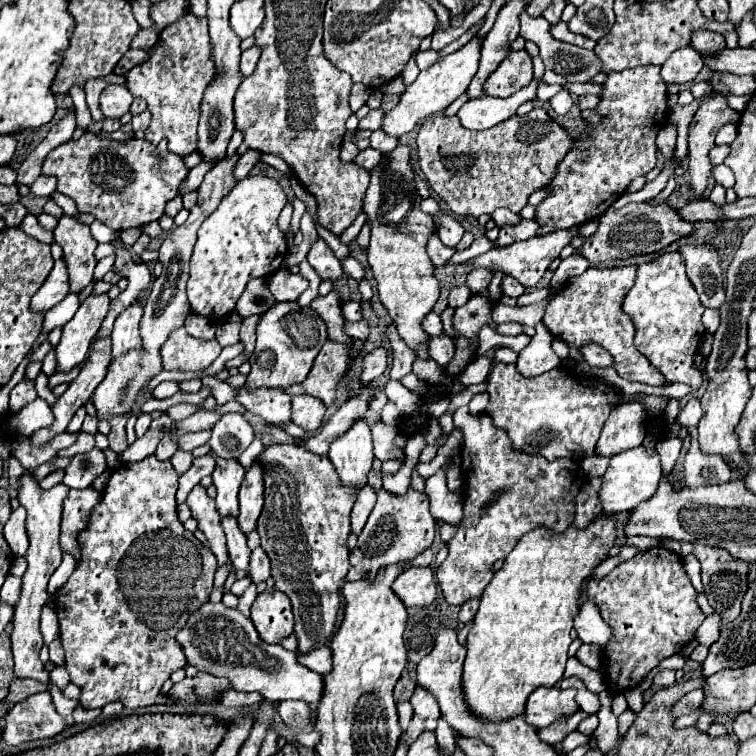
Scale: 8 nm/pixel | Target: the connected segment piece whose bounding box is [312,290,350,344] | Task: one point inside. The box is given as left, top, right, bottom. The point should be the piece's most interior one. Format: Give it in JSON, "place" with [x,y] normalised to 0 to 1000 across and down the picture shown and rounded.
{"place":[434,406]}

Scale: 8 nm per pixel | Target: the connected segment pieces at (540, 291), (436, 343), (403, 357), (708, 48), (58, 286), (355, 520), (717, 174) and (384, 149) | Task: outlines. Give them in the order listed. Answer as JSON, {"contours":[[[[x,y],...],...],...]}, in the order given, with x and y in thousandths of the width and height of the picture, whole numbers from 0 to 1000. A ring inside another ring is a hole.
{"contours":[[[[706,381],[702,386],[693,386],[693,389],[685,394],[685,402],[688,402],[688,405],[709,402],[709,399],[722,396],[726,386],[728,384],[725,381]]],[[[585,442],[585,444],[571,444],[569,447],[569,471],[582,484],[593,484],[601,474],[601,466],[603,466],[603,455],[595,444]]],[[[521,431],[513,434],[511,444],[513,444],[516,452],[519,452],[519,474],[521,474],[521,476],[519,476],[516,497],[519,497],[521,503],[532,503],[537,495],[545,492],[545,481],[548,481],[548,476],[550,476],[550,468],[529,450],[529,444],[524,442],[524,434],[521,434]]],[[[929,40],[929,42],[918,42],[915,45],[915,63],[931,79],[939,79],[942,74],[950,74],[960,63],[960,58],[958,58],[958,48],[952,48],[950,42]]],[[[74,344],[63,370],[58,378],[53,378],[53,386],[42,392],[42,410],[45,413],[61,413],[69,405],[74,405],[85,392],[90,389],[90,360],[85,344]]],[[[484,640],[484,643],[476,648],[474,661],[471,661],[471,667],[468,667],[463,681],[464,704],[468,704],[471,709],[479,704],[479,698],[481,698],[484,693],[484,685],[487,685],[487,680],[492,677],[495,667],[497,667],[497,648],[495,648],[489,640]]],[[[950,217],[942,222],[942,230],[944,230],[944,238],[950,243],[955,243],[958,249],[968,249],[971,246],[971,230],[968,225],[960,220],[960,217]]],[[[500,171],[492,175],[488,187],[489,194],[504,202],[513,202],[525,193],[526,184],[513,180],[505,171]]]]}

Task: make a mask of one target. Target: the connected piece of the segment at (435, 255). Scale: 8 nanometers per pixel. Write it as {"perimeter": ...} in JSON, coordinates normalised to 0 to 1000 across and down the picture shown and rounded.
{"perimeter":[[[571,310],[571,312],[566,315],[566,339],[569,339],[569,344],[571,344],[574,352],[590,349],[590,344],[593,344],[598,336],[601,336],[601,328],[587,325],[577,310]]]}

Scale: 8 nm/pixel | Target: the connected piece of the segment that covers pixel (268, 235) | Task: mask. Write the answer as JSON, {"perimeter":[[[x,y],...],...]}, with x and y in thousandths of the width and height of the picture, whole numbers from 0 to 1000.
{"perimeter":[[[325,233],[312,241],[291,272],[270,291],[251,341],[249,394],[257,413],[291,423],[310,410],[328,370],[362,362],[381,333],[378,312],[368,302],[368,286],[381,262],[373,246],[354,233]]]}

